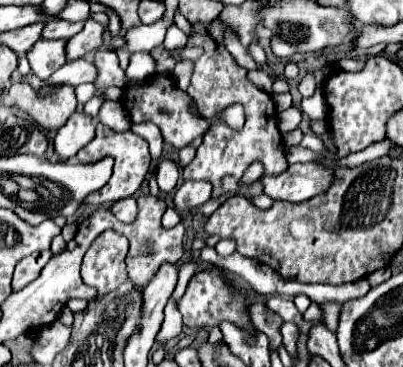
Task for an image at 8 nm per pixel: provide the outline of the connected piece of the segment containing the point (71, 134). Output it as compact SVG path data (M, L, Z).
M76 111L72 117L58 129L54 137L54 149L62 161L76 155L84 145L88 145L94 139L96 123L90 115Z

